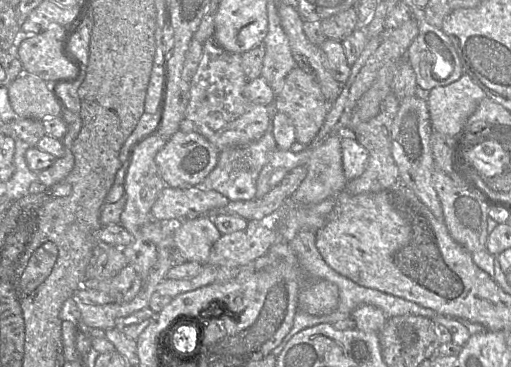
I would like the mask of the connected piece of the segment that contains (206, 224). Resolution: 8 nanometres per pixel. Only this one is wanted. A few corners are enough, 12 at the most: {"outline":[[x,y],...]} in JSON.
{"outline":[[213,218],[173,224],[173,248],[206,264],[220,236]]}

